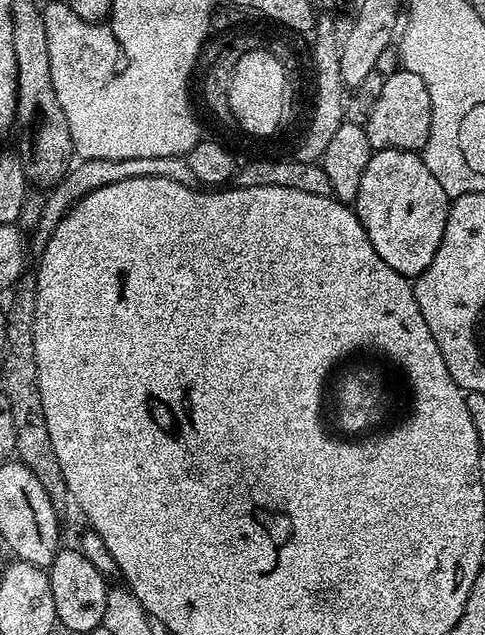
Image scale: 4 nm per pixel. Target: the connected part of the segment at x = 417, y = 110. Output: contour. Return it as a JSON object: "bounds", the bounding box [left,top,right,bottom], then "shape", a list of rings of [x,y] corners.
{"bounds":[362,68,430,151],"shape":[[[403,68],[395,70],[385,77],[382,92],[367,107],[368,119],[363,119],[362,125],[366,136],[370,140],[373,151],[377,150],[414,150],[423,151],[426,140],[430,136],[430,92],[426,92],[426,84],[422,76]]]}

